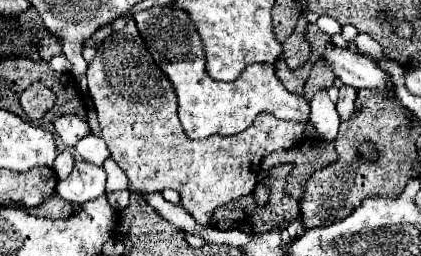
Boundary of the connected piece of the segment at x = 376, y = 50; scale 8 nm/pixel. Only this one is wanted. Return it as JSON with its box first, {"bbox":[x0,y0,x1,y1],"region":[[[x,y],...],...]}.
{"bbox":[355,33,391,61],"region":[[[359,33],[359,35],[357,35],[355,45],[359,47],[359,51],[363,51],[365,55],[369,55],[369,57],[375,59],[375,61],[391,61],[389,57],[385,57],[381,45],[379,45],[375,39],[371,39],[369,35],[365,35],[365,33]]]}

